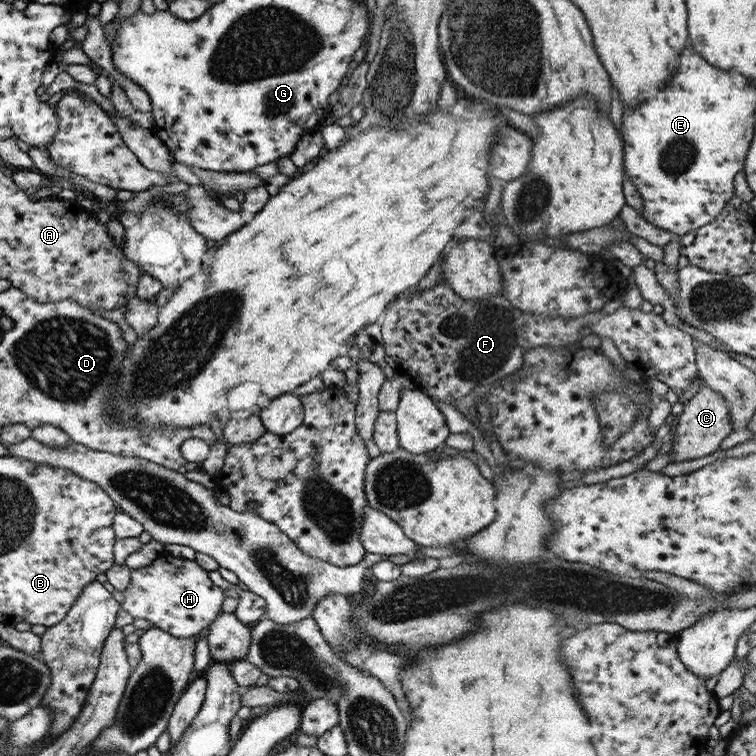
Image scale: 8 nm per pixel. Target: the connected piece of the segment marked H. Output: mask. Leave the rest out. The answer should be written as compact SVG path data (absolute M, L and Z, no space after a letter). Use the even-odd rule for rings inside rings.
M163 552L149 566L130 570L130 581L123 590L120 608L132 618L143 618L153 627L173 635L190 638L213 622L223 602L222 590L215 586L194 560L174 557Z

